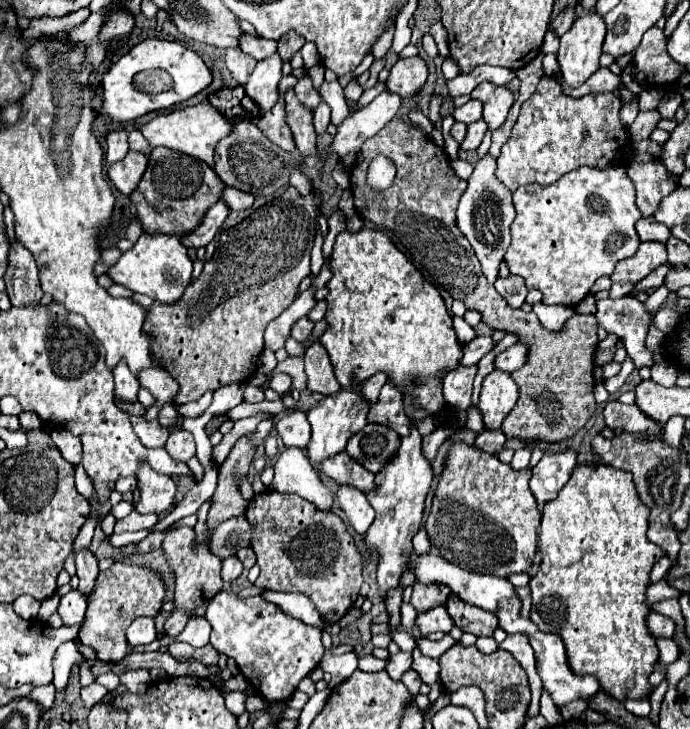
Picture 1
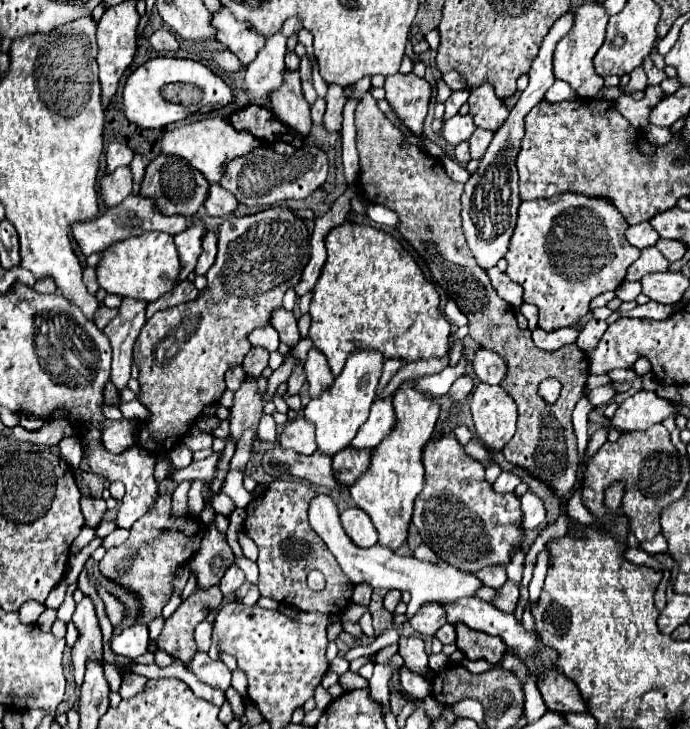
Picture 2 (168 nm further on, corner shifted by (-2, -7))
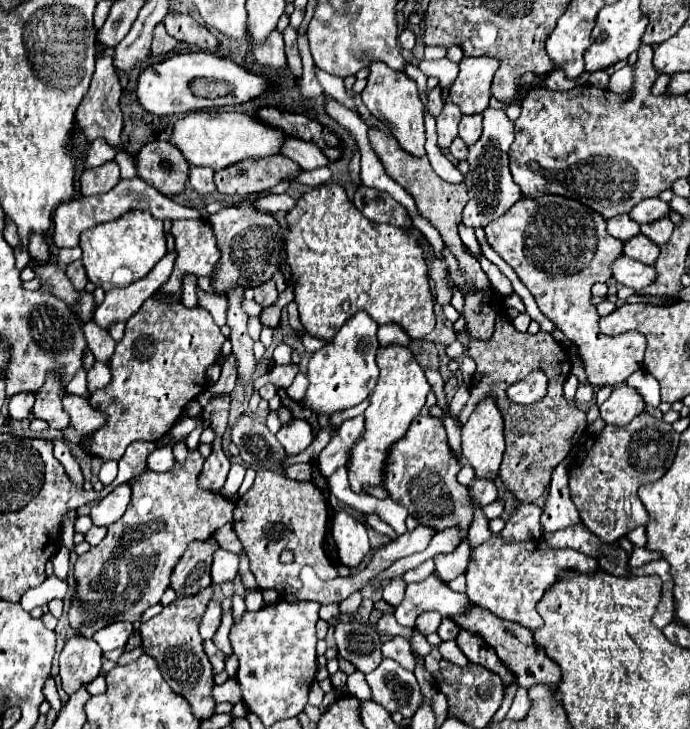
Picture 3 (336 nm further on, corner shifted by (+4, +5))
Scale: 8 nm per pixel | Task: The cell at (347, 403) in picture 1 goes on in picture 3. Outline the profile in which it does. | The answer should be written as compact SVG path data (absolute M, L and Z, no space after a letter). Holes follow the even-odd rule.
M357 312L351 316L335 334L335 338L325 348L317 350L309 360L309 390L305 396L309 408L315 412L335 414L363 402L377 384L377 348L377 322L367 312Z

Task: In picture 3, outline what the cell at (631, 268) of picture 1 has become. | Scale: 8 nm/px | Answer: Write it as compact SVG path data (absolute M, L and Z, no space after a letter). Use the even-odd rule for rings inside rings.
M637 234L625 242L623 254L637 262L643 262L643 264L655 264L655 260L659 256L659 246L655 242L651 242L647 236Z

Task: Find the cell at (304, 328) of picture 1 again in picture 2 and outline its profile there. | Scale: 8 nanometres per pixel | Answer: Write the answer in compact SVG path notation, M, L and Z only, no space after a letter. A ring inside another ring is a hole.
M279 308L279 312L273 312L273 326L279 332L281 342L287 344L289 348L293 348L299 342L301 334L299 334L297 320L295 320L293 312L287 312L283 308Z

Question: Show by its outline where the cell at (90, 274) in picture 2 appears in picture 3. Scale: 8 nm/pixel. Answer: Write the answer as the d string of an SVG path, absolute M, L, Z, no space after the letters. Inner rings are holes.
M75 260L75 262L71 262L71 264L67 266L65 274L67 274L67 278L69 278L69 280L75 284L75 288L79 288L79 290L85 290L87 276L85 276L85 268L83 268L81 260Z

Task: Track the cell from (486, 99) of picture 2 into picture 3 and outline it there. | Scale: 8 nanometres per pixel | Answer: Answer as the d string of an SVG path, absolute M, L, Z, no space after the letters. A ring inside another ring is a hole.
M487 56L463 58L459 62L459 74L449 90L449 98L464 115L482 113L489 106L489 88L497 68L499 60Z

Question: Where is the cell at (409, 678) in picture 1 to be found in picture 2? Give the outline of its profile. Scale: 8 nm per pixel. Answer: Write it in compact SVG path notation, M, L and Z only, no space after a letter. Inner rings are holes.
M403 666L403 670L401 670L401 686L405 688L405 692L407 692L409 696L413 696L413 698L417 698L417 700L423 700L423 698L429 696L431 690L433 690L429 680L425 680L423 676L407 670L405 666Z

